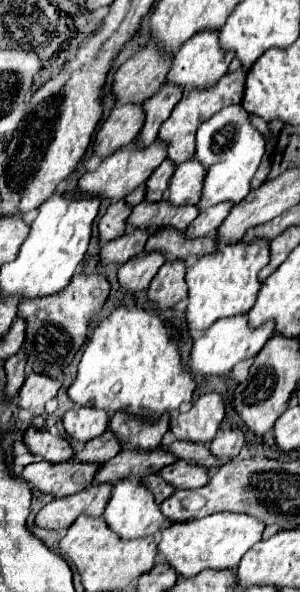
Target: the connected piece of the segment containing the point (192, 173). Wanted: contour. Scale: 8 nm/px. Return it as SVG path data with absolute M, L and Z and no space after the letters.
M197 158L179 164L171 178L167 200L171 204L197 204L197 200L201 198L203 180L205 180L205 166Z

